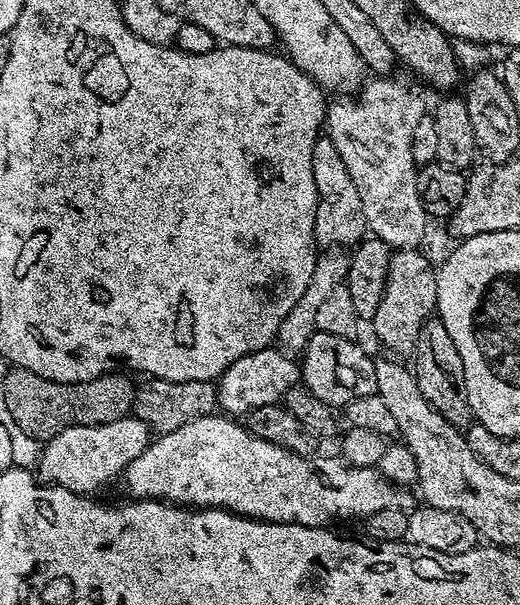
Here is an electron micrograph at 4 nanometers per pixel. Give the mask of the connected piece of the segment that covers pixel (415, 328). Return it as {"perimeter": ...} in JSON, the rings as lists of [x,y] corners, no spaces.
{"perimeter":[[[418,248],[396,249],[389,259],[389,275],[385,283],[385,291],[381,295],[381,301],[377,303],[377,311],[369,319],[369,325],[375,328],[375,337],[388,349],[388,354],[403,355],[399,353],[414,354],[415,340],[421,331],[421,327],[429,320],[437,309],[437,269],[430,265],[419,254]]]}

